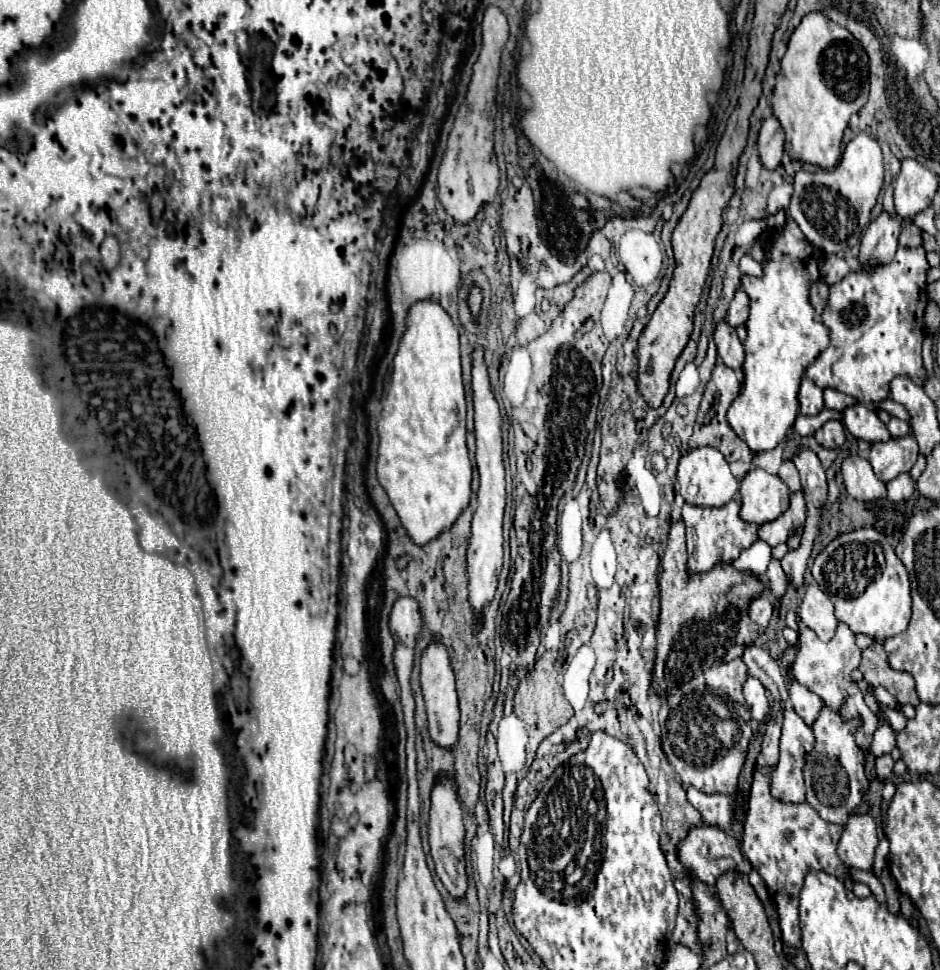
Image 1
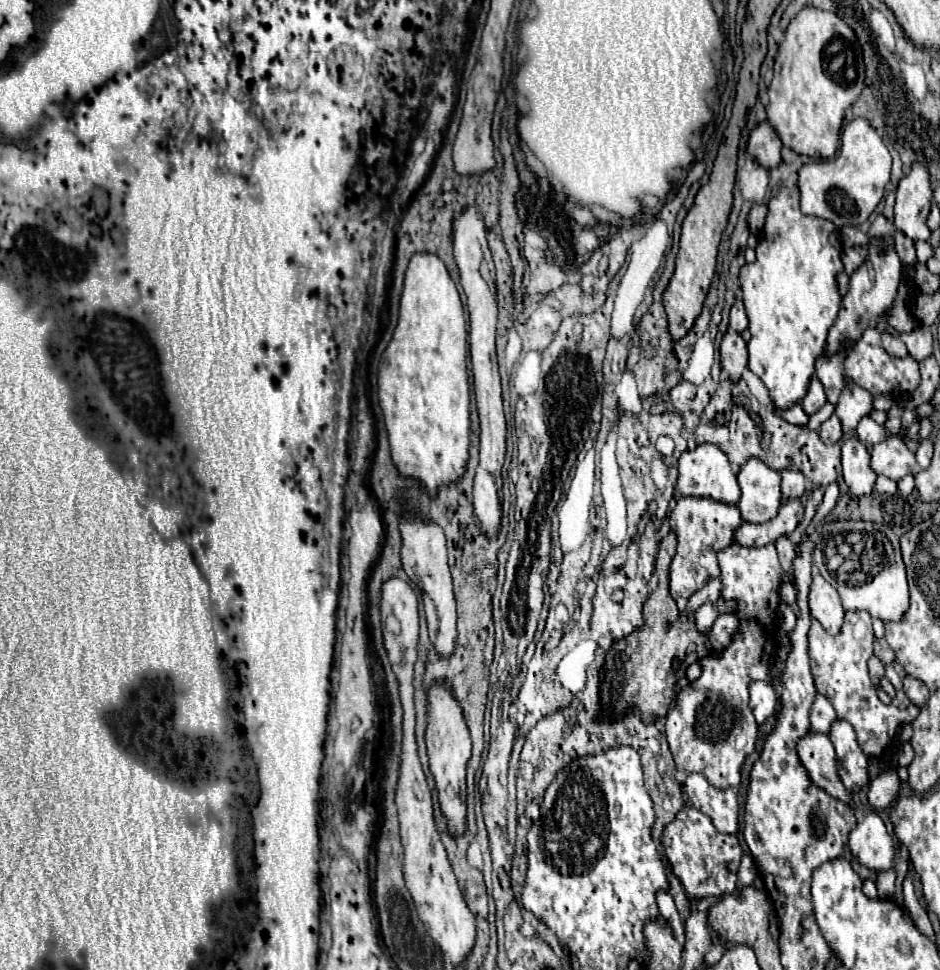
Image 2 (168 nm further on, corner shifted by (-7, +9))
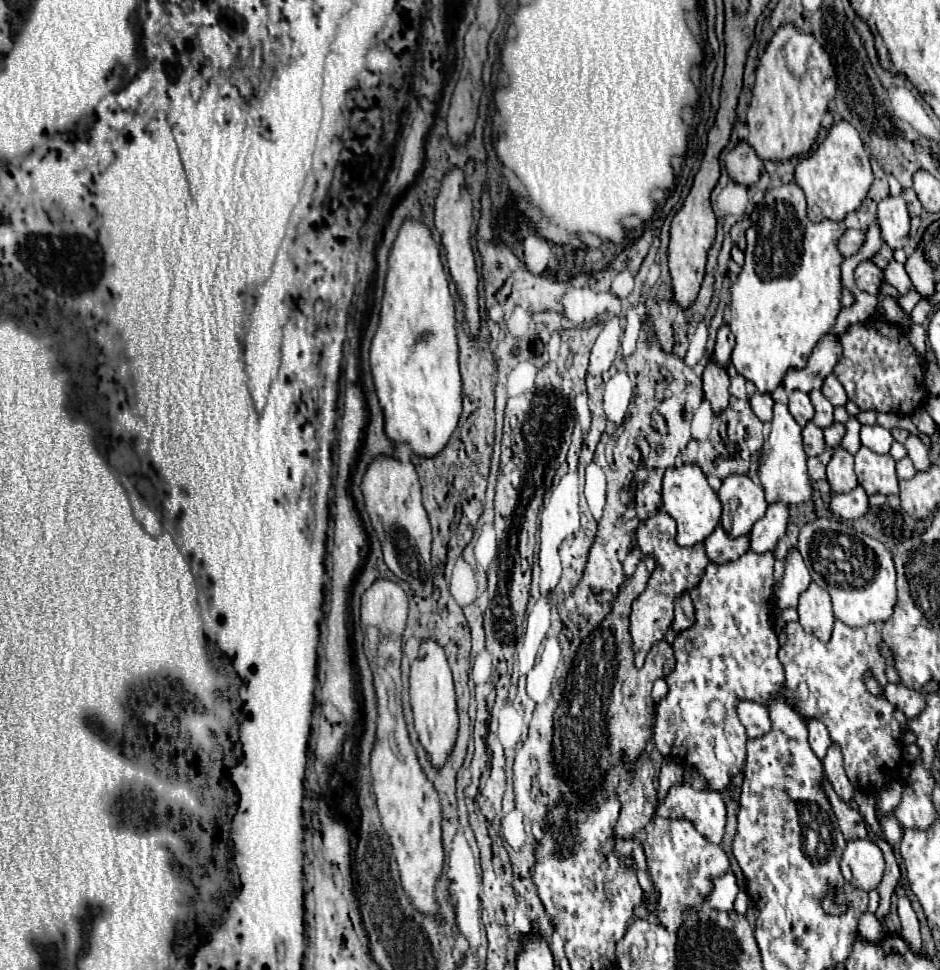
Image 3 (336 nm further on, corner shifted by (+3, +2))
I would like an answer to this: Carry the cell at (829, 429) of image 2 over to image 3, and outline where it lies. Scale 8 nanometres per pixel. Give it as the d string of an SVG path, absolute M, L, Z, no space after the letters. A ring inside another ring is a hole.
M809 422L803 428L803 446L807 456L819 456L825 450L825 440L823 440L823 430L817 428L813 422Z

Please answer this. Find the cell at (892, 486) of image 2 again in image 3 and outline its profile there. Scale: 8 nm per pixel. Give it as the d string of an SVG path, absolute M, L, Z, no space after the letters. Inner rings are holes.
M861 486L847 494L833 494L829 510L841 520L857 520L867 512L867 494Z

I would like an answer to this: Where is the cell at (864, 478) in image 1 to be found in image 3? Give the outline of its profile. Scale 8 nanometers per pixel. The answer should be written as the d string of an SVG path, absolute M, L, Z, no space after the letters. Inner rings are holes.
M835 450L833 458L827 464L827 480L837 494L851 492L857 486L857 476L853 472L853 456L847 450Z

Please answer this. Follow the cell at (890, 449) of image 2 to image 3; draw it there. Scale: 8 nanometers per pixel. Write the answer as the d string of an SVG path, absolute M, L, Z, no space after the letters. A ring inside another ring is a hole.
M861 446L855 454L855 474L867 494L899 494L895 460L889 454L877 454Z

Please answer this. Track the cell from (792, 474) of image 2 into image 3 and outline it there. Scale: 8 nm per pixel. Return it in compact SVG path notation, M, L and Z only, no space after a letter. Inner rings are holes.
M781 502L768 505L765 516L759 518L749 532L749 550L753 550L755 554L763 554L775 548L777 540L785 534L787 528L787 510L789 508Z

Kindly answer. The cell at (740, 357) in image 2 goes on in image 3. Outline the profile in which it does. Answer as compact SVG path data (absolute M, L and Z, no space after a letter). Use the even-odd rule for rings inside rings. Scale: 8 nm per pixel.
M713 360L707 364L703 372L703 396L711 404L713 414L719 414L729 404L729 376L725 368L717 368Z

